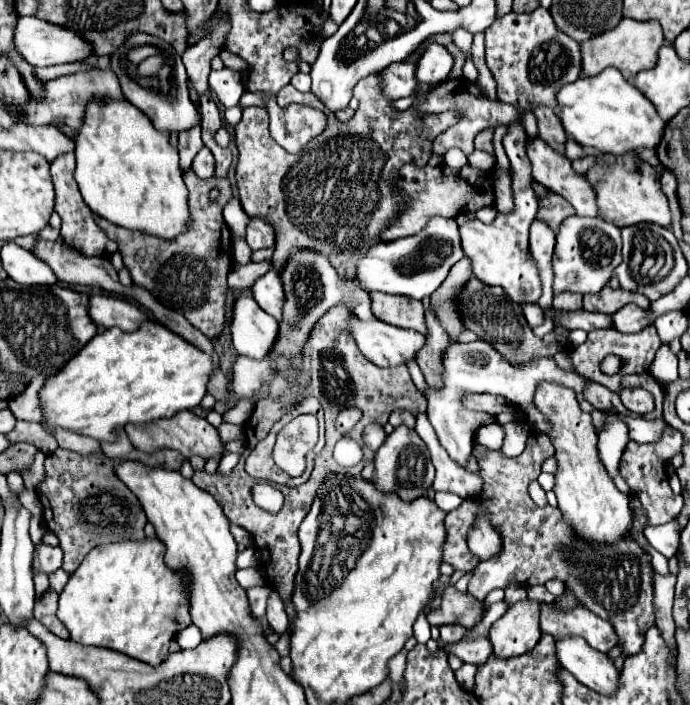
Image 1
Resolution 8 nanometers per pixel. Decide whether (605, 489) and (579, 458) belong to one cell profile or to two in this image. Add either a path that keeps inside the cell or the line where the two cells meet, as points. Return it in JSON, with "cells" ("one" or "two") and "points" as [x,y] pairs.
{"cells":"one","points":[[597,479]]}

